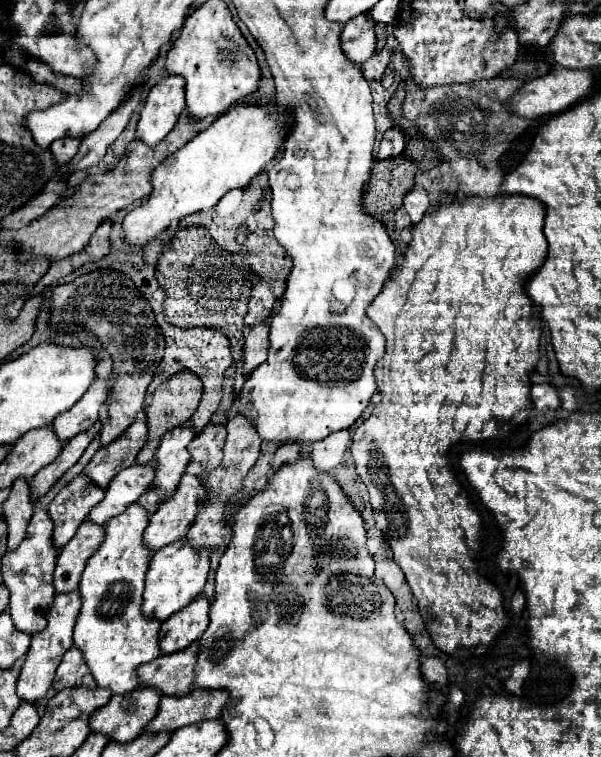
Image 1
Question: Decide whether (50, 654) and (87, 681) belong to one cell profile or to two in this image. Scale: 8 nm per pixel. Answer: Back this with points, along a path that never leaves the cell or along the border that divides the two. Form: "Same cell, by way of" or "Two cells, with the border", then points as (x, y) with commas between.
Two cells, with the border (51, 690), (54, 679), (57, 678), (56, 671), (61, 663), (63, 654), (69, 648), (74, 647)

